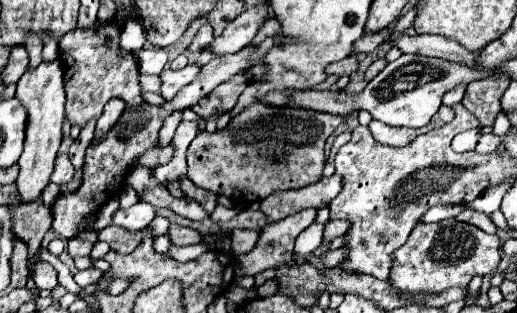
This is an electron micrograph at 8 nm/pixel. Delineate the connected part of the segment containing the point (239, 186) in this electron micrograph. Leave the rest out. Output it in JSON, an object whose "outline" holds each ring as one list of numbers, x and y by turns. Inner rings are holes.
{"outline":[[255,102,237,114,229,126,223,132,199,132,197,138,191,142,187,150,187,164,189,164,189,180,215,194,229,196,233,202,249,206,251,202,263,200,273,192,279,190,297,190,309,184,315,184,323,176,325,166,325,142,333,134,337,126,343,124,343,118,331,116,325,112,305,110,305,108,275,108,269,104],[275,152,289,152,285,160,267,160,267,156,273,156]]}

